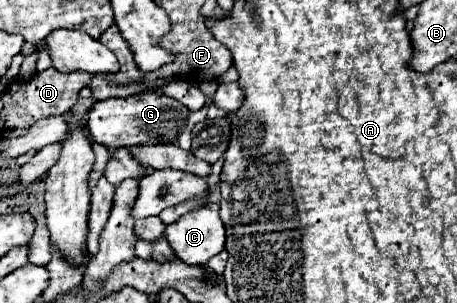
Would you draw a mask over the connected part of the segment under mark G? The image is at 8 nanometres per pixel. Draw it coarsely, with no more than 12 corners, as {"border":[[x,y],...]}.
{"border":[[158,92],[98,100],[88,118],[108,148],[176,144],[190,110]]}

